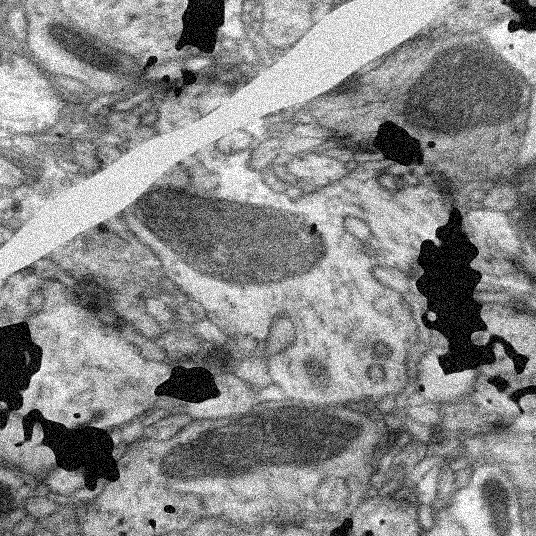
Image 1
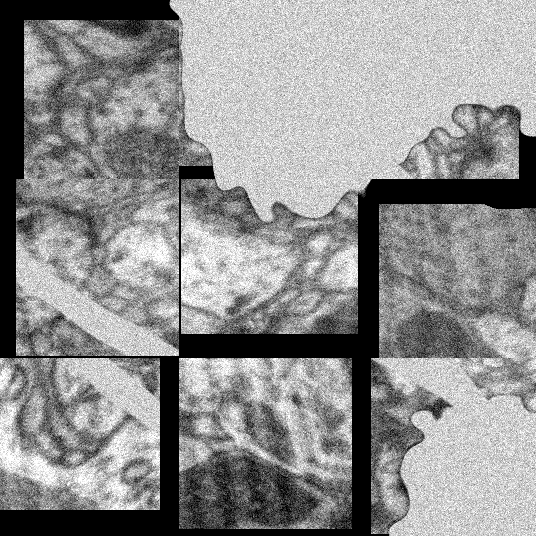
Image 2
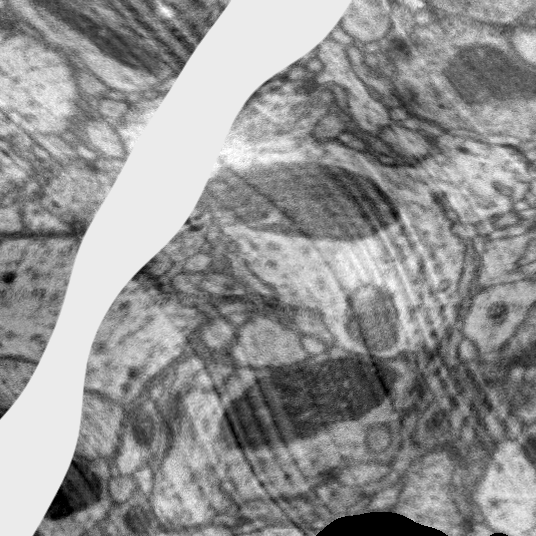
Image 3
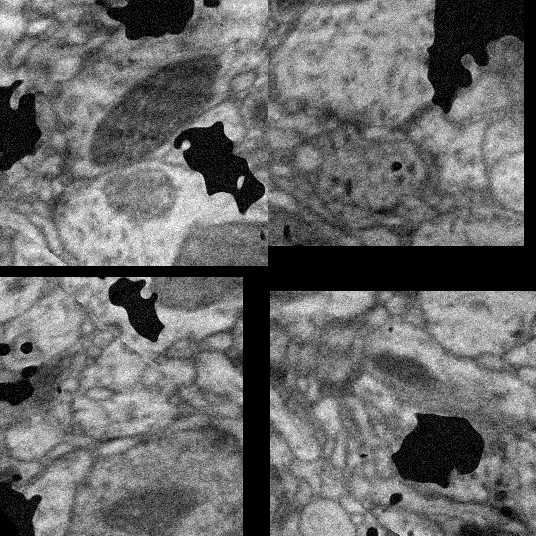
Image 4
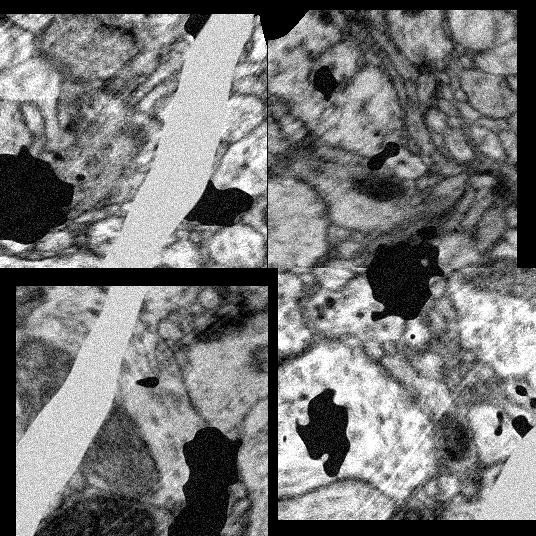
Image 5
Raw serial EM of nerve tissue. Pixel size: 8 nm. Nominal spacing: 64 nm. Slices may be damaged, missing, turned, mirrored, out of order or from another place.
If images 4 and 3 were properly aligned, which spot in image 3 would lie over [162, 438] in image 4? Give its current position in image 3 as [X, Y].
[463, 129]

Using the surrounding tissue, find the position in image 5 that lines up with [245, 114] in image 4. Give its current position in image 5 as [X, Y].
[469, 440]

